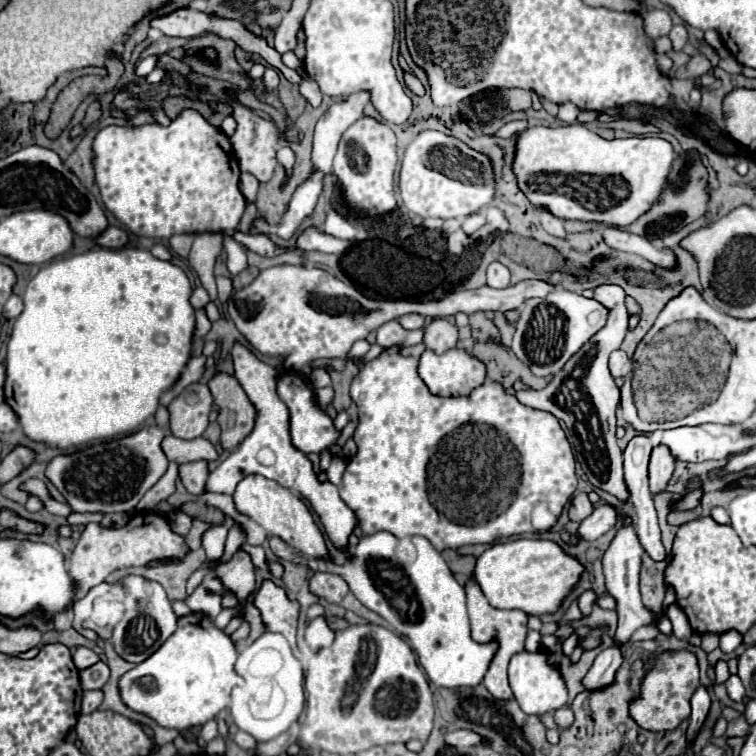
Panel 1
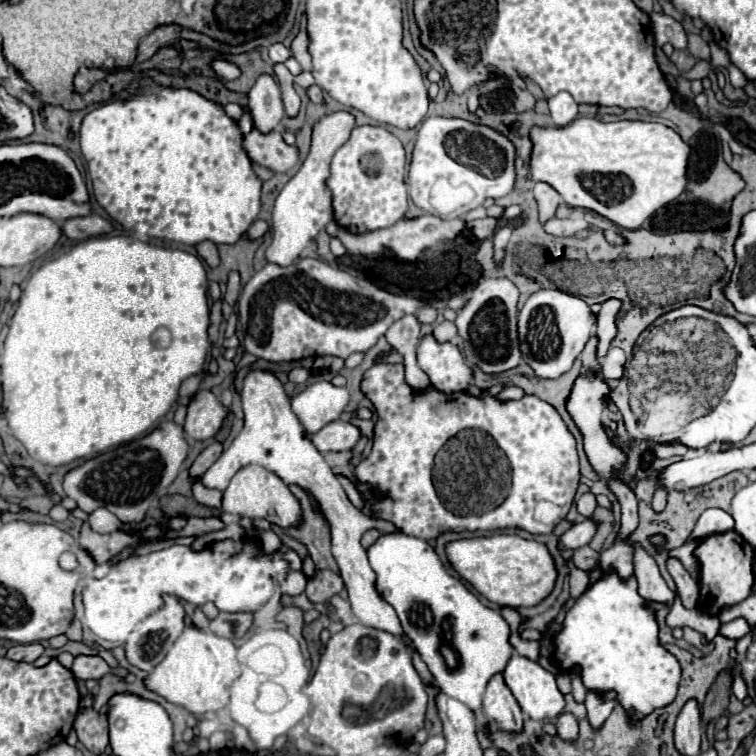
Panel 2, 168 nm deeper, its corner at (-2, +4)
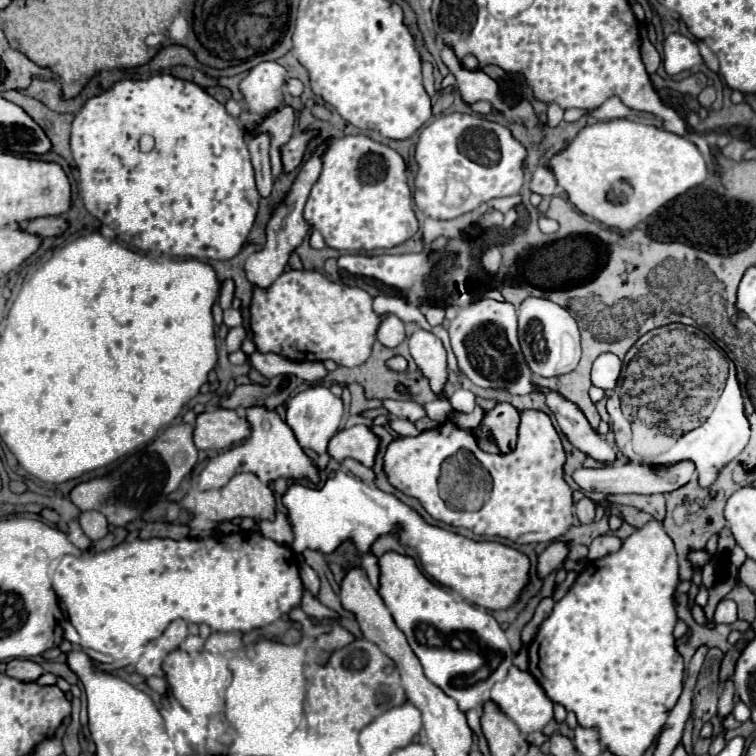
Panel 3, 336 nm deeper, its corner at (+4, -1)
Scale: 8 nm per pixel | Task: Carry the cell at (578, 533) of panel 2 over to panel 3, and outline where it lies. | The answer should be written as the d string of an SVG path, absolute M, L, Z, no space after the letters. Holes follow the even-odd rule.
M556 540L552 542L540 556L538 556L538 574L544 578L550 572L554 572L568 556L568 542L564 540Z

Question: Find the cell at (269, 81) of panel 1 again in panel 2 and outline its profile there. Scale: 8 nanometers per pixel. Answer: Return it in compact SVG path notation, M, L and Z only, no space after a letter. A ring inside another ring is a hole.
M260 75L256 85L248 93L248 109L254 117L254 127L260 133L270 133L280 129L284 117L280 87L270 75Z

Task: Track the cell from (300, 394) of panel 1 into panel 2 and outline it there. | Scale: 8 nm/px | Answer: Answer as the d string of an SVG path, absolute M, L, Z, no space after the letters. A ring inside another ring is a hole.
M338 419L334 423L328 423L326 427L322 427L322 431L318 431L318 435L308 435L308 437L314 443L314 447L324 455L330 451L352 451L354 445L358 443L360 435L362 433L358 427Z

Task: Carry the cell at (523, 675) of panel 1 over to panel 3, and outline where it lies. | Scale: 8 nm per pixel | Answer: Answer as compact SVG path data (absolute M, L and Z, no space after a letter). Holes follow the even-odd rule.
M512 666L508 676L492 686L490 698L524 734L542 730L554 718L552 702L544 696L538 680L518 666Z

